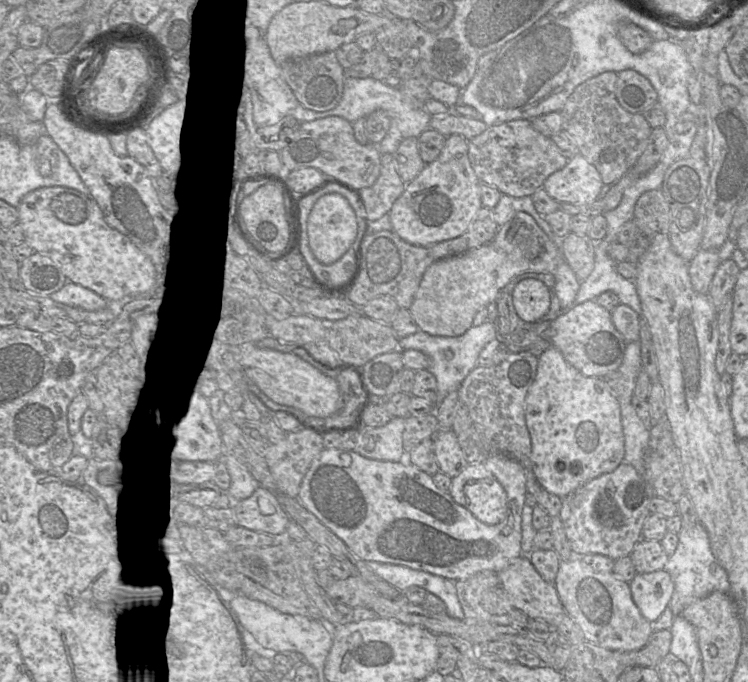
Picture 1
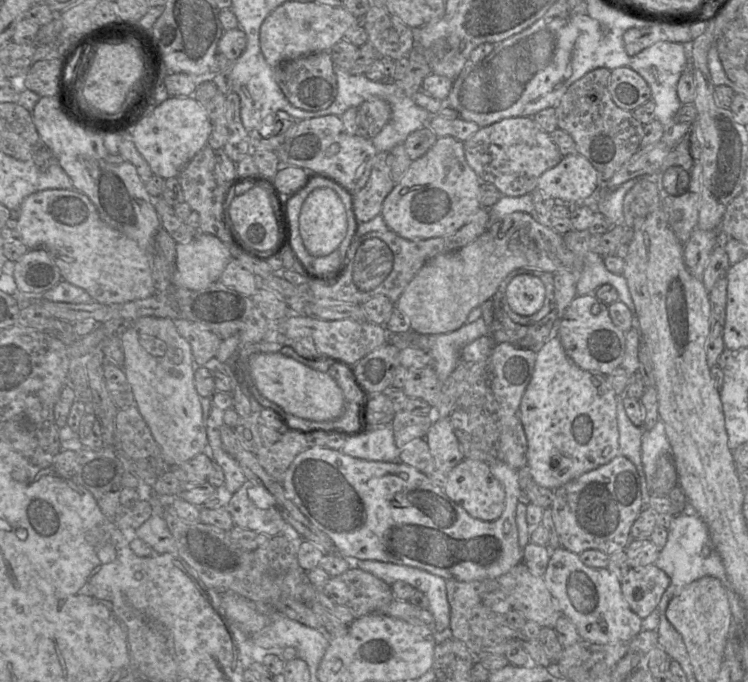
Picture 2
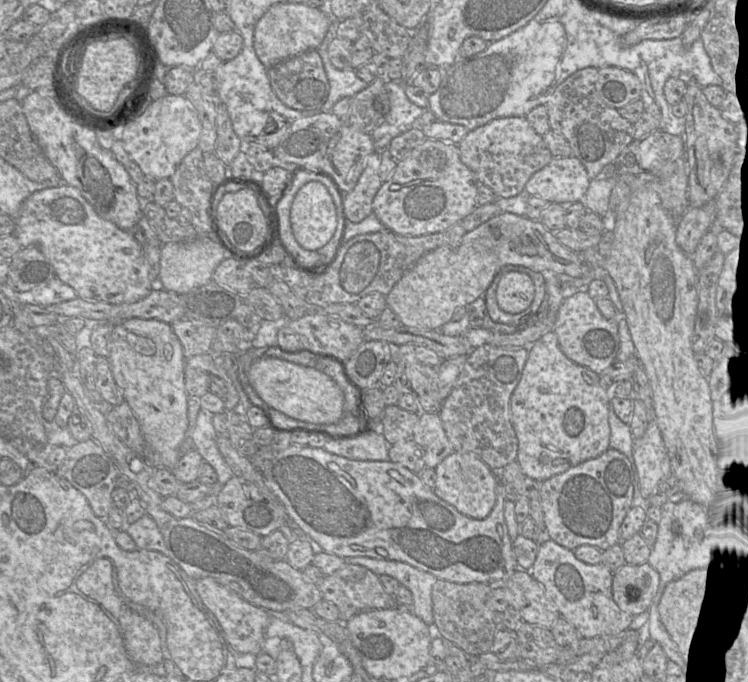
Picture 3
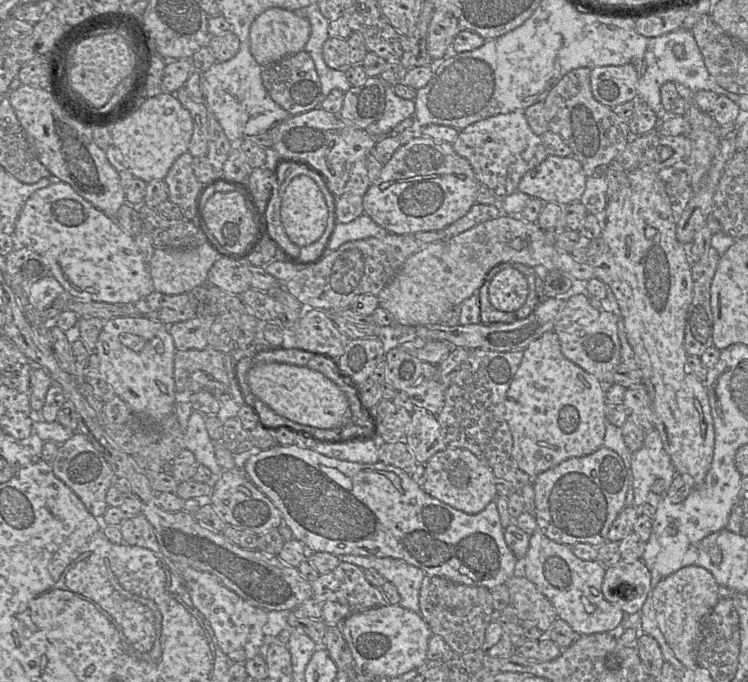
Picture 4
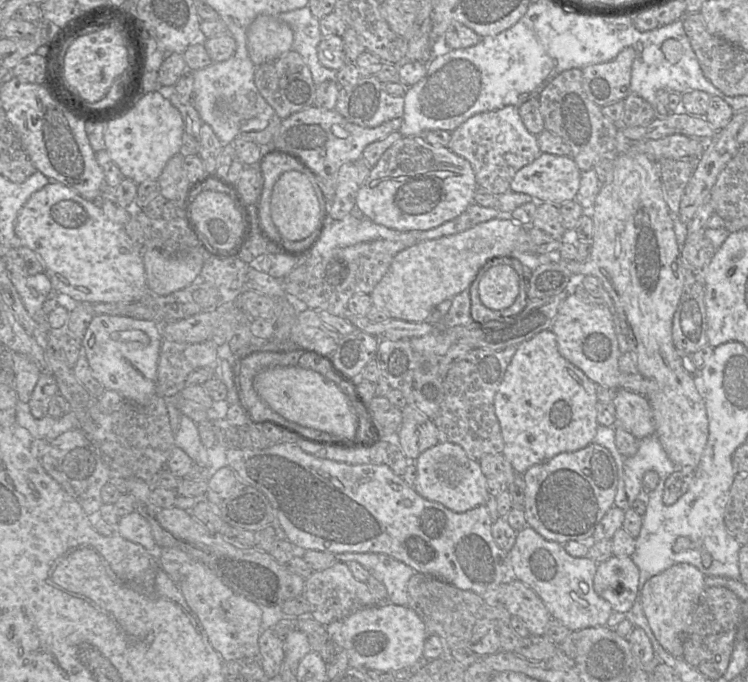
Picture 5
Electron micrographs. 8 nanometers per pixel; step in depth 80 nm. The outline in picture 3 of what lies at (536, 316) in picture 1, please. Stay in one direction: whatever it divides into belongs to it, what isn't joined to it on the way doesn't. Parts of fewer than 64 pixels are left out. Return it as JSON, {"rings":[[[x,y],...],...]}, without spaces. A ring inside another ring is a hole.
{"rings":[[[518,271],[504,273],[497,285],[496,299],[499,307],[510,314],[525,311],[535,297],[535,285],[531,277]]]}

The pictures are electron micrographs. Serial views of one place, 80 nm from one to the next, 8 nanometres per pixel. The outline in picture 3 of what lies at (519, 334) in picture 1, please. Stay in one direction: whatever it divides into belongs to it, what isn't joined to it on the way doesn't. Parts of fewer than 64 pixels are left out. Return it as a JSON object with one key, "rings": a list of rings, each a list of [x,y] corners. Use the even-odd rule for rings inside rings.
{"rings":[[[506,265],[494,277],[485,295],[486,316],[483,327],[498,333],[510,334],[517,330],[533,324],[541,313],[541,304],[546,297],[546,283],[542,273],[533,271],[524,266]],[[509,271],[518,271],[531,277],[535,285],[535,297],[531,305],[523,312],[510,314],[503,311],[496,299],[496,289],[501,276]]]}

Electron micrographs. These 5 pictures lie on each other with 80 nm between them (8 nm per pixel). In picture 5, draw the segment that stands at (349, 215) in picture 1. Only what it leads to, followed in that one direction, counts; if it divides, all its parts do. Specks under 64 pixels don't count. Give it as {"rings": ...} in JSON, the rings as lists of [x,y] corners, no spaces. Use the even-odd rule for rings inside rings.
{"rings":[[[298,171],[283,173],[272,189],[270,200],[271,218],[276,228],[289,241],[301,241],[322,227],[322,211],[316,192],[309,178]]]}

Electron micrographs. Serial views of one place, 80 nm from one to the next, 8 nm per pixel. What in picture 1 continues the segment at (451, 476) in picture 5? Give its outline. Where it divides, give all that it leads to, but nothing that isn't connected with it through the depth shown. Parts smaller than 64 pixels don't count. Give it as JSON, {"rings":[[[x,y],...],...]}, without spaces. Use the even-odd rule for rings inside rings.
{"rings":[[[484,463],[469,464],[452,478],[448,494],[485,524],[499,524],[508,515],[507,494]]]}

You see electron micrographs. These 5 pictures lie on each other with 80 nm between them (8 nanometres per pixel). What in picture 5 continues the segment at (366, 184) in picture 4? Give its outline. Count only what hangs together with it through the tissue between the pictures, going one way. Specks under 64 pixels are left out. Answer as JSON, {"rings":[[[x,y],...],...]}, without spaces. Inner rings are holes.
{"rings":[[[354,163],[344,164],[339,170],[336,193],[329,207],[329,215],[333,220],[343,220],[348,215],[356,218],[365,217],[356,206],[360,187],[358,171]]]}

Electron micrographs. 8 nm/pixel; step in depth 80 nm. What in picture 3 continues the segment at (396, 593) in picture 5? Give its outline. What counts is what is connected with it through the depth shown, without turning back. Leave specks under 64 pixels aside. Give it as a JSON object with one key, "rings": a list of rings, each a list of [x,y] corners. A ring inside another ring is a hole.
{"rings":[[[348,557],[346,563],[363,566],[378,576],[390,576],[406,587],[413,597],[411,607],[408,607],[426,624],[433,624],[433,607],[431,592],[437,578],[408,563],[393,560],[378,560],[369,557]]]}

